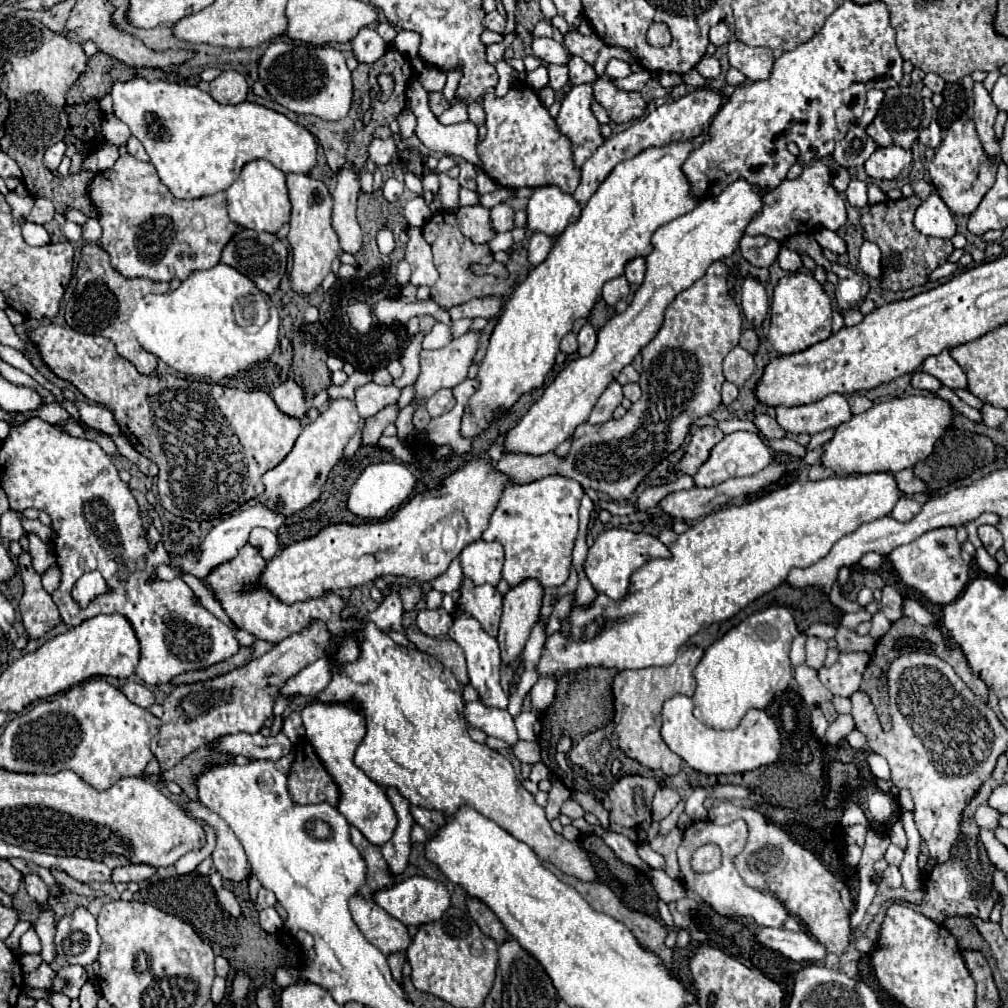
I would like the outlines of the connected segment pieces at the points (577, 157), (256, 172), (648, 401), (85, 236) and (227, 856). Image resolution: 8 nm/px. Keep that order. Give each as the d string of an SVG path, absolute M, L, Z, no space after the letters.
M590 84L572 86L572 90L562 100L562 108L556 116L560 134L572 142L572 158L576 168L580 168L604 144L600 124L590 110L592 100L594 96Z
M252 160L246 164L238 180L228 188L228 214L230 220L242 228L276 234L284 224L290 222L286 174L272 166L268 160Z
M714 262L706 274L694 282L690 288L682 290L666 308L664 312L664 324L656 332L656 336L640 350L642 354L642 374L640 374L640 388L642 396L638 402L632 404L632 408L624 414L622 420L608 420L604 424L580 424L572 436L572 448L570 454L562 460L554 452L544 456L528 456L528 454L506 454L496 468L510 476L510 482L514 484L528 484L534 480L540 480L550 474L560 474L566 478L572 478L580 482L584 488L594 488L604 494L608 494L612 500L622 502L628 500L636 486L652 472L656 464L660 464L664 458L668 458L672 452L676 452L684 438L688 436L692 424L712 414L720 406L720 386L724 382L722 376L722 360L726 354L738 346L740 334L742 334L742 316L734 302L734 298L728 294L726 278L730 274L730 268L724 262Z
M96 218L88 220L88 222L82 226L82 240L84 240L84 242L98 242L100 236L102 236L102 228L100 228L100 224L98 224Z
M190 802L188 810L190 810L190 814L194 818L210 824L216 830L218 842L216 842L216 848L212 852L216 870L226 880L244 882L248 878L248 874L250 874L250 864L246 860L242 844L238 842L238 838L234 838L234 832L228 828L228 824L218 814L214 814L206 806L202 806L200 802Z

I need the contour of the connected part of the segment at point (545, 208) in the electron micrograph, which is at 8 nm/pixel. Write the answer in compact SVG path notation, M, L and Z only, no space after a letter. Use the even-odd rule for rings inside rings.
M540 186L534 188L528 206L526 206L526 228L534 232L542 232L550 238L560 236L568 224L578 220L580 206L560 188Z

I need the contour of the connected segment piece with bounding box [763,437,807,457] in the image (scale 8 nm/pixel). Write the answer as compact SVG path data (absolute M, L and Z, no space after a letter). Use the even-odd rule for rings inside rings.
M787 437L779 440L764 439L763 442L766 446L770 447L770 449L772 449L774 452L789 453L798 457L805 456L807 452L805 447L803 447L798 442L789 439Z

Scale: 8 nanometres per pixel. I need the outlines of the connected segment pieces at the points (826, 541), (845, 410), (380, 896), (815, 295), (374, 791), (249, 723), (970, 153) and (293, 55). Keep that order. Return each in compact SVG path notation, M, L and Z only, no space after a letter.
M874 472L858 476L834 476L816 482L808 480L804 484L792 482L752 502L714 510L700 518L688 532L678 536L678 540L670 546L672 558L656 558L636 570L630 590L622 600L612 600L606 594L598 594L590 608L574 608L570 614L572 634L562 636L556 632L546 640L538 670L540 674L552 674L560 678L570 670L590 666L606 666L616 670L668 666L674 662L678 648L686 644L692 634L700 632L708 624L732 618L746 604L780 586L790 568L806 568L816 564L842 536L854 532L860 524L888 516L898 498L900 490L894 476L888 472Z
M828 394L826 398L804 406L778 406L778 424L792 434L816 434L836 428L852 418L848 400L842 394Z
M412 876L404 882L394 884L392 888L378 890L372 898L380 908L384 908L390 916L400 920L406 926L422 926L434 920L440 920L440 916L448 910L450 906L450 894L444 884L432 880L432 878L422 878L422 876Z
M798 270L778 280L772 298L770 330L768 330L768 342L774 346L778 354L786 356L826 340L832 334L830 324L832 324L832 302L824 292L824 288L820 286L820 282L816 282L814 276L810 276L810 272Z
M312 700L310 704L304 706L300 712L304 728L306 728L306 738L318 752L322 764L326 766L328 774L334 778L334 782L340 788L340 804L338 810L346 816L346 820L356 826L372 844L382 846L390 836L394 834L396 828L396 812L386 796L386 790L372 782L356 764L354 764L354 752L360 746L360 742L366 736L366 718L364 712L356 702L320 702Z
M316 620L310 622L302 632L284 638L264 656L252 658L248 664L228 674L216 676L206 682L176 686L162 702L162 728L152 740L152 752L158 758L162 772L176 766L180 760L184 760L200 746L210 744L226 734L256 734L264 726L264 720L272 718L272 706L278 698L280 688L302 668L322 658L326 654L326 648L330 646L332 636L326 624Z
M956 120L948 128L946 138L942 140L940 148L936 150L928 170L930 170L936 192L946 202L950 212L958 214L958 216L970 216L974 212L974 208L978 208L978 200L982 200L982 196L992 188L992 184L996 180L996 166L998 166L998 162L990 160L982 152L982 144L978 140L972 120L964 120L964 122Z
M272 42L260 60L258 74L270 98L296 114L314 114L322 120L340 120L350 110L350 70L344 54L332 46L308 48L292 46L288 42Z

